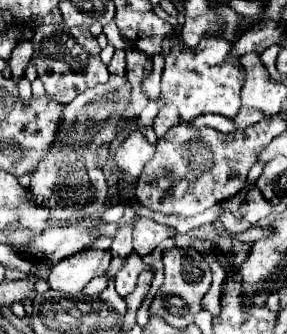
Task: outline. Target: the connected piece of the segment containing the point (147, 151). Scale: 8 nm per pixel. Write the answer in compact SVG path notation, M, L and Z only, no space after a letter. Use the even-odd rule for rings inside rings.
M136 131L128 139L124 139L120 147L114 151L114 163L126 175L126 179L136 181L144 165L152 159L152 155L154 155L154 145L150 145L146 137Z

